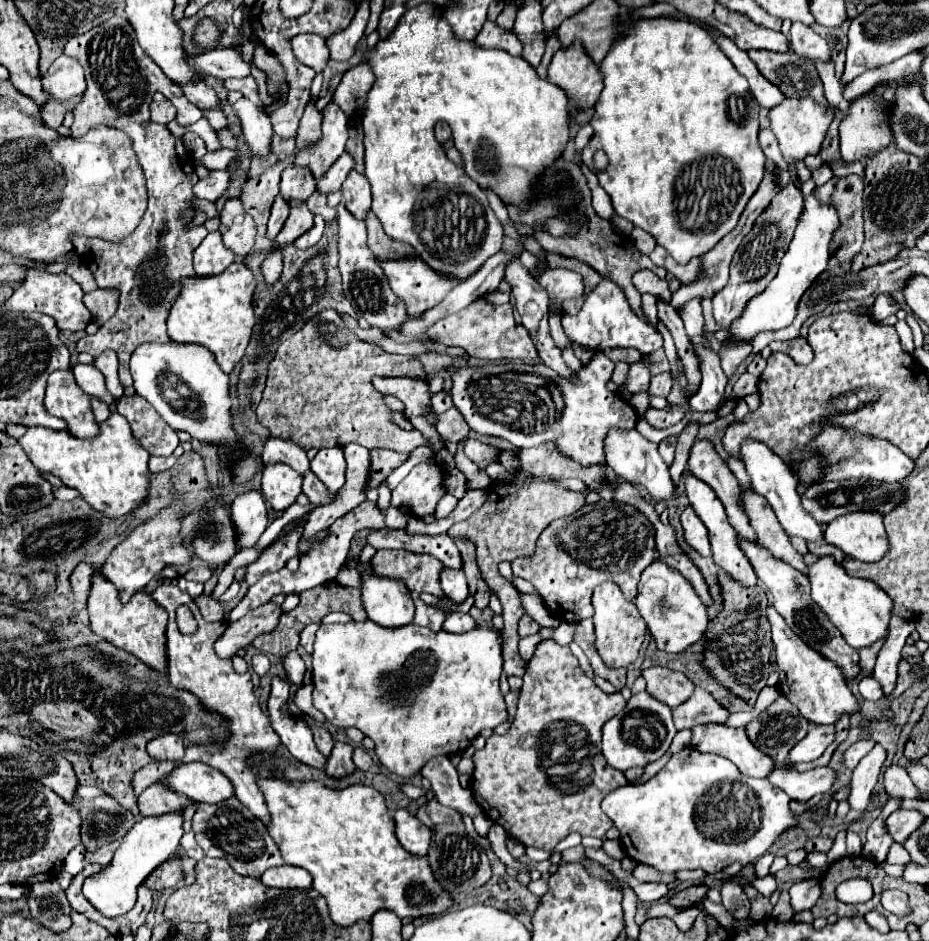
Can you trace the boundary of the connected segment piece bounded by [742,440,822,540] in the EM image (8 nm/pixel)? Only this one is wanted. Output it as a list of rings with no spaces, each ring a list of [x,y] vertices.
[[[744,442],[744,450],[742,450],[742,460],[744,460],[744,466],[752,478],[752,486],[756,490],[756,494],[762,494],[768,504],[772,506],[774,514],[778,516],[780,524],[784,526],[786,534],[790,536],[800,536],[804,540],[820,540],[822,538],[822,532],[820,532],[820,526],[818,522],[800,506],[800,496],[796,492],[796,486],[798,486],[798,478],[788,470],[788,466],[784,464],[784,460],[772,452],[768,452],[768,448],[760,442]]]

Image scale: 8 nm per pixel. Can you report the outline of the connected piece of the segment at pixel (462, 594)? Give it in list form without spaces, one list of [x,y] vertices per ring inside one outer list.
[[[444,568],[444,574],[440,578],[440,584],[442,584],[442,590],[444,594],[456,602],[456,604],[462,604],[466,598],[468,598],[468,582],[466,582],[466,576],[462,570],[452,570],[452,568]]]

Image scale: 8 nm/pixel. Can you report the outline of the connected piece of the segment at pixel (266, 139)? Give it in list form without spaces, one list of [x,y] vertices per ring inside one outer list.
[[[242,98],[234,104],[234,110],[242,122],[244,140],[250,144],[254,156],[268,156],[270,144],[272,144],[272,124],[264,110],[264,106],[250,102],[248,98]]]

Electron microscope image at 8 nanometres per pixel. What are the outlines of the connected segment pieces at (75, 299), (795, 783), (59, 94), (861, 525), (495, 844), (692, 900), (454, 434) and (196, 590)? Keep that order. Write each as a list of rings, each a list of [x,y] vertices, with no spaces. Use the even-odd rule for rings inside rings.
[[[32,268],[24,284],[20,284],[20,288],[16,288],[8,302],[2,306],[2,312],[42,312],[52,316],[60,330],[76,332],[84,330],[92,320],[88,308],[82,302],[82,296],[82,288],[68,274],[48,274],[42,268]]]
[[[790,764],[776,766],[768,780],[782,788],[792,800],[796,802],[808,802],[816,794],[826,794],[832,790],[834,782],[838,778],[838,772],[830,766],[812,768],[808,772],[796,772]]]
[[[70,56],[56,58],[56,62],[44,74],[42,82],[52,100],[68,100],[72,96],[84,94],[86,90],[84,68],[76,58]]]
[[[846,514],[828,524],[826,542],[862,562],[880,562],[890,546],[880,514]]]
[[[499,824],[492,825],[488,831],[487,838],[491,842],[491,847],[494,853],[507,867],[514,868],[519,873],[530,873],[530,871],[526,869],[521,862],[509,853],[506,846],[507,834],[502,826]]]
[[[692,886],[692,888],[686,888],[678,894],[674,894],[674,898],[670,900],[670,904],[674,906],[694,906],[696,902],[702,902],[702,898],[706,896],[708,892],[708,886]]]
[[[450,408],[448,412],[444,412],[444,414],[438,414],[438,418],[436,418],[436,430],[438,430],[438,434],[442,436],[442,438],[446,438],[446,440],[462,440],[462,438],[466,438],[468,436],[468,432],[470,432],[470,428],[468,428],[468,424],[466,424],[466,420],[464,420],[464,416],[458,412],[458,408]]]
[[[180,578],[180,588],[184,592],[188,592],[192,598],[196,598],[196,596],[200,596],[204,592],[204,586],[200,582],[190,582],[190,580],[184,580],[184,578]]]

